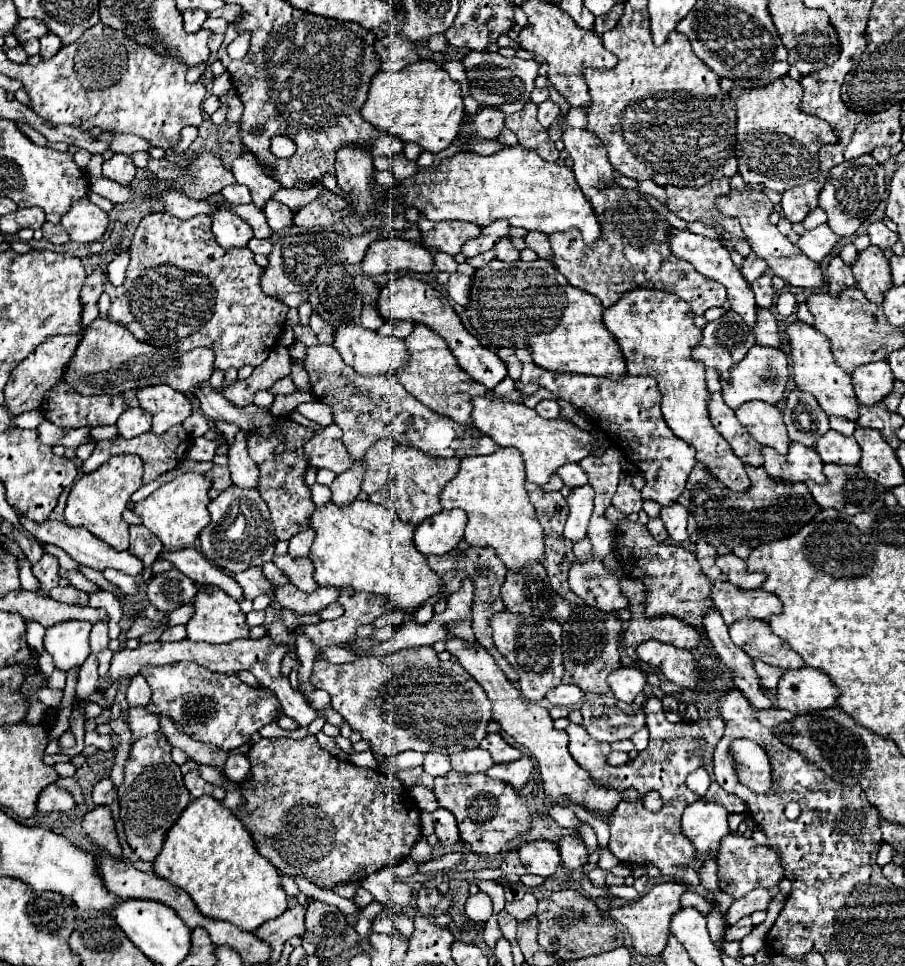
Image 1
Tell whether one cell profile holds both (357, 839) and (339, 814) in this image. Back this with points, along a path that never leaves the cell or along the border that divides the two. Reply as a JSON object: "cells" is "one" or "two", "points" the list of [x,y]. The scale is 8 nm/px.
{"cells":"one","points":[[347,827]]}

